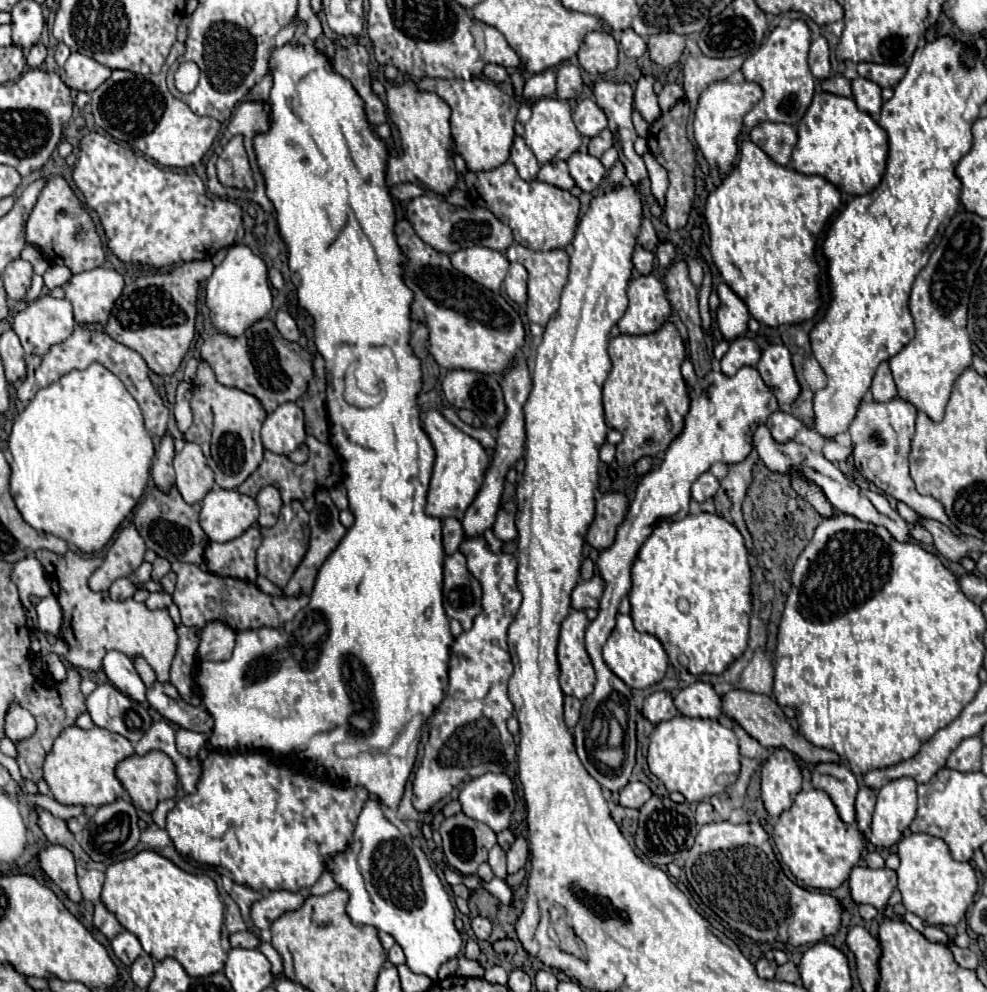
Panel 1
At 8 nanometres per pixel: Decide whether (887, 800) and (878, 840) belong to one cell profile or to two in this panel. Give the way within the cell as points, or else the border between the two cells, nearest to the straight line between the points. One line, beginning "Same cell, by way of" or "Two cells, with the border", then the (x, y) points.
Same cell, by way of (890, 836)

